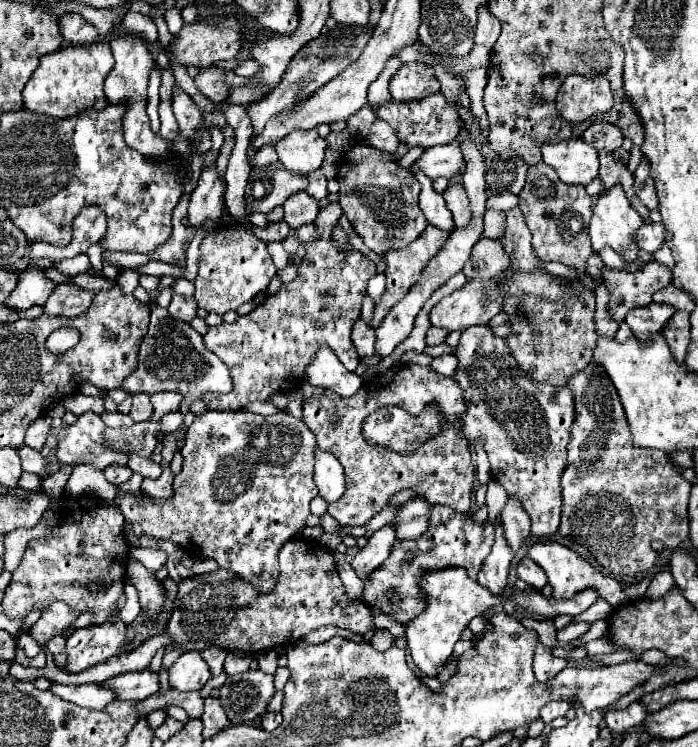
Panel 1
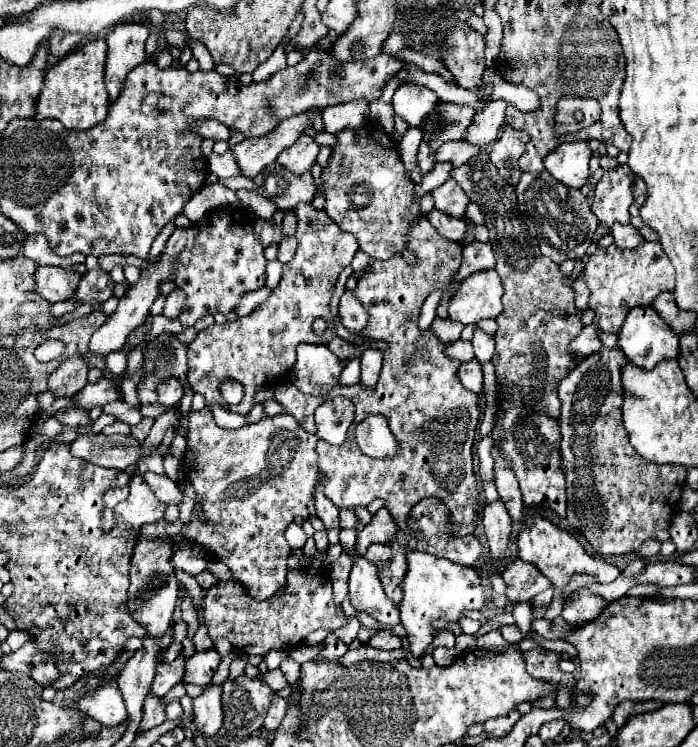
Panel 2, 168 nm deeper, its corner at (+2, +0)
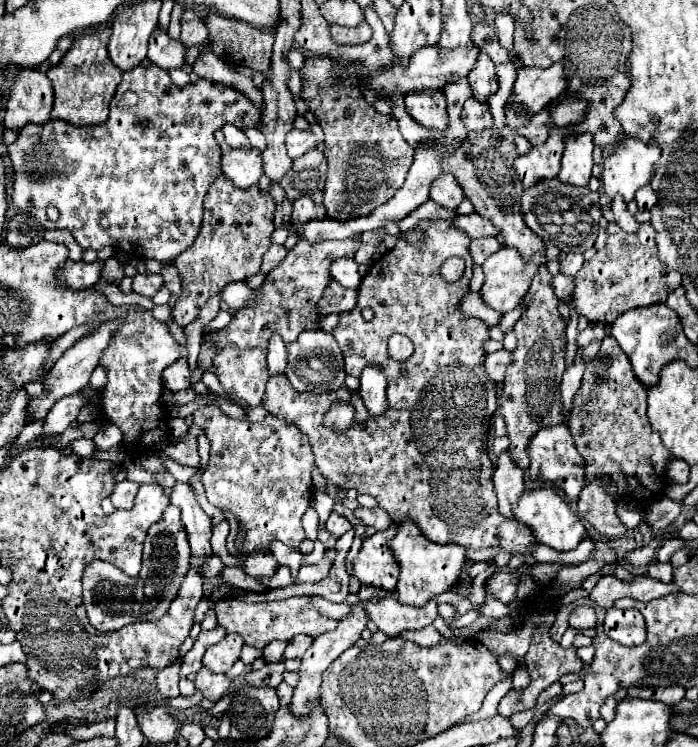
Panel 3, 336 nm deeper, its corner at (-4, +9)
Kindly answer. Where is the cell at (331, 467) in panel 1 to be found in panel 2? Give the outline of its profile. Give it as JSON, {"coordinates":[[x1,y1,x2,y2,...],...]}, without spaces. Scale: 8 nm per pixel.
{"coordinates":[[318,475,316,487,314,487,314,501,316,501,316,513,322,519,322,523,326,525,326,529,330,527,338,527,338,513,340,509,336,505,332,505,330,499,326,499,326,495,322,493,322,481,326,481,326,477]]}

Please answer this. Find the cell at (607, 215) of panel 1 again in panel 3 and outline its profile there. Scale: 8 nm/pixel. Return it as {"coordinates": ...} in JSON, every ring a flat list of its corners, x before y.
{"coordinates":[[624,134,614,146,612,154,604,158,604,170,600,178,604,192,610,198,620,194,624,202,634,200,636,190,650,184,652,164,660,155,661,149,657,143,644,144]]}

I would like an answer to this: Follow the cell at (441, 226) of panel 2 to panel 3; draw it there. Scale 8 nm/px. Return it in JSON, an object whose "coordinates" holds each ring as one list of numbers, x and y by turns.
{"coordinates":[[472,212,468,216,456,216,452,220,452,224,466,232,470,238,482,238,482,236,498,236,498,230,492,226,492,222,488,222,486,218,482,218,480,214]]}

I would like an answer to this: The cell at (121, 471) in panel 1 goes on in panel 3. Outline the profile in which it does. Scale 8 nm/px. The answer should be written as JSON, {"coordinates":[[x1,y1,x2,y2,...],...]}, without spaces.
{"coordinates":[[124,480,124,482,118,482,110,500,116,508,122,508,122,510,130,510,134,506,134,498,138,494,138,484,136,482,130,482,130,480]]}

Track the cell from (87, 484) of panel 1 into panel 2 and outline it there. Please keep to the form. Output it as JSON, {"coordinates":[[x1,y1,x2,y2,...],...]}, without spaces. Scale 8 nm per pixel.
{"coordinates":[[208,407,196,413,192,411,188,447,182,467,186,479,194,487,196,499,202,505,204,519,192,517,186,525,182,525,180,519,176,523,168,523,166,519,148,523,140,529,140,539,172,539,176,535,182,535,184,541,204,547,208,555,226,563,234,579,246,587,250,597,258,601,270,599,284,587,286,581,286,559,292,549,284,539,284,531,296,517,308,517,308,501,312,499,314,481,318,477,316,441,316,435,302,429,302,425,298,425,298,421,288,415,264,417,262,421,254,425,244,425,240,429,222,429,216,425,214,415]]}

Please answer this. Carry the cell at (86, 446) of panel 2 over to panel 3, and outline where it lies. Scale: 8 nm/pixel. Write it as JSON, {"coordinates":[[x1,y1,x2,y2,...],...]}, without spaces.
{"coordinates":[[82,438,82,440,74,440,74,442,70,444,70,448,72,448,74,454,84,456,84,458,90,458,90,456,96,452,94,442,92,442,92,440,86,440,86,438]]}

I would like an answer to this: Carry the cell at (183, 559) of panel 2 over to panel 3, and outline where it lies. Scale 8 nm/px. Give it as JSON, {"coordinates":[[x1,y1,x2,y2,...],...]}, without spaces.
{"coordinates":[[212,554,212,556,208,556,206,558,208,562,204,564,204,572,206,572,206,578,216,578,218,574,222,574,222,570,224,570,224,562,220,560,220,556,216,556,216,554]]}

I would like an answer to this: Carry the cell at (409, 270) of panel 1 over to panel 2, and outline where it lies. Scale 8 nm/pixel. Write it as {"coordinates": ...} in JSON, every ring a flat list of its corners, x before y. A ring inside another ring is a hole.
{"coordinates":[[420,217,420,221,412,227,410,231,410,241,408,241,408,251,412,251,416,255,416,263,408,263,404,259,402,253,390,257,390,261,372,261,372,271,364,277,358,279,358,287,354,291,354,295,358,297,358,301,362,303,364,309,368,312,369,319,366,329,360,333,368,339,384,339,388,341,388,351,384,355,384,367,380,373,380,379,376,383,374,389,366,389,366,385,350,385,350,387,334,387,326,397,310,397,302,391,298,391,292,383,288,385,280,385,274,389,274,399,284,407,284,413,296,417,296,421,310,433,314,433,314,409,326,401,332,399,336,395,348,397,354,407,356,407,356,417,354,423,348,429,348,439,334,447,326,441,318,441,316,453,318,453,318,467,320,471,328,477,324,493,328,499,332,499,334,505,338,505,340,509,354,509,354,507,366,507,372,499,384,499,386,501,386,509,392,513,392,517,396,519,396,523,400,527,406,527,406,519,410,509,426,497,436,497,440,499,452,515,452,523,458,527,470,527,472,531,476,529,476,521,478,521,478,511,480,511,480,493,478,493,478,483,476,483,476,475,472,469,472,443,474,443,474,431,478,425,478,395,470,393,456,377,456,369,460,365,460,361,450,359,442,353,444,345,438,341,438,337,432,331,420,331,416,321,420,315,420,307,424,303,424,299,434,291,434,289,442,289,450,283,450,277,456,273,460,259,462,259,462,247,456,241,446,241,432,225,426,217],[370,413,398,413,398,419,388,419,390,427,396,435,396,439,400,441,400,451,396,457,392,459,372,459,366,457,356,441,354,441,354,427,368,417]]}

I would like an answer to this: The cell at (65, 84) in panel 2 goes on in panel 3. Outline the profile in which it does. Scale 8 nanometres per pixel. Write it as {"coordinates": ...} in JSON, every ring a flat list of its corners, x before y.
{"coordinates":[[110,28,92,30,74,38,70,50,64,54,60,64,48,68,48,78,54,86,54,108,52,118,66,120,76,126,96,126,108,118,108,104,122,80,122,72,112,64,106,44,110,38]]}

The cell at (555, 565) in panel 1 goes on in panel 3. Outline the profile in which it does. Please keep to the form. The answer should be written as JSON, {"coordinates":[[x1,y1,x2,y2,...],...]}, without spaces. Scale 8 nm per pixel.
{"coordinates":[[554,488,524,490,520,494,520,500,512,506,512,512,514,512,516,520,520,520,520,522,524,522,526,526,532,528,532,532,538,538,540,544,546,544,546,546,550,546,558,552,576,548,586,536,584,524,578,520,578,516,574,516,574,512,568,508,564,498]]}

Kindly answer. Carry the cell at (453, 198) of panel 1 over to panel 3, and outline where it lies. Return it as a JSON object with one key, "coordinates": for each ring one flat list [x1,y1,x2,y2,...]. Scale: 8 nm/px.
{"coordinates":[[440,174,430,188,430,200,434,200,436,204,444,206,444,208,456,208,460,204,460,200,464,198,464,192,460,188,460,184,456,182,454,176,450,174]]}

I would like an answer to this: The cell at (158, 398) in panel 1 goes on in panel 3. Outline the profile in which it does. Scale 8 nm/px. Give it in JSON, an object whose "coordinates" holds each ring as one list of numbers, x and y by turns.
{"coordinates":[[180,358,176,360,176,364,170,364,164,372,164,386,172,392,180,392,180,390,186,390,190,388,192,384,192,378,190,378,190,368,188,368,188,362,186,358]]}

